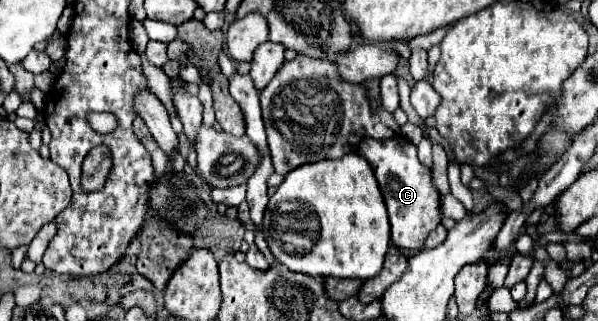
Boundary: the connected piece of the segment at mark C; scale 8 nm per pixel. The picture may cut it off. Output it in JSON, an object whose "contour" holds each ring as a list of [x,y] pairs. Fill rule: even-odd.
{"contour":[[[396,136],[390,140],[372,140],[366,138],[360,146],[360,154],[370,162],[390,218],[390,238],[398,248],[420,250],[428,232],[432,232],[442,216],[440,216],[440,194],[432,182],[432,172],[420,164],[416,146],[408,144],[406,138]]]}

